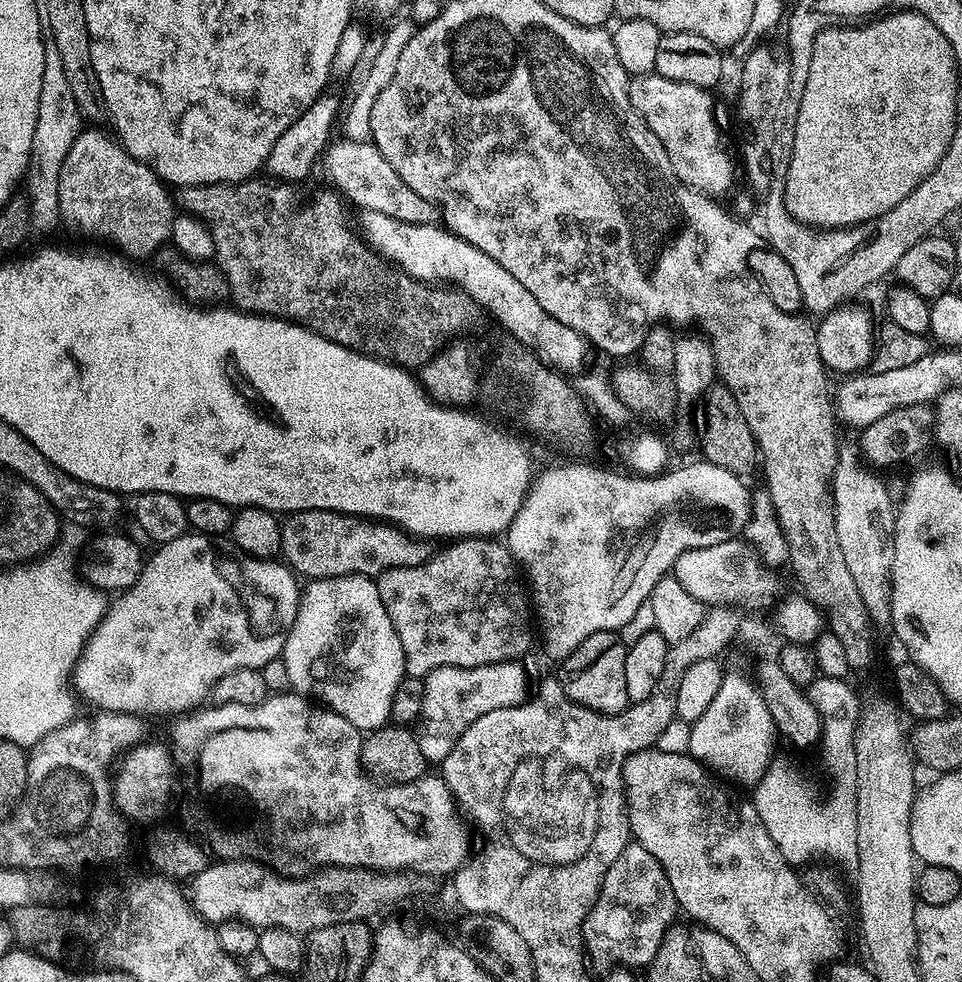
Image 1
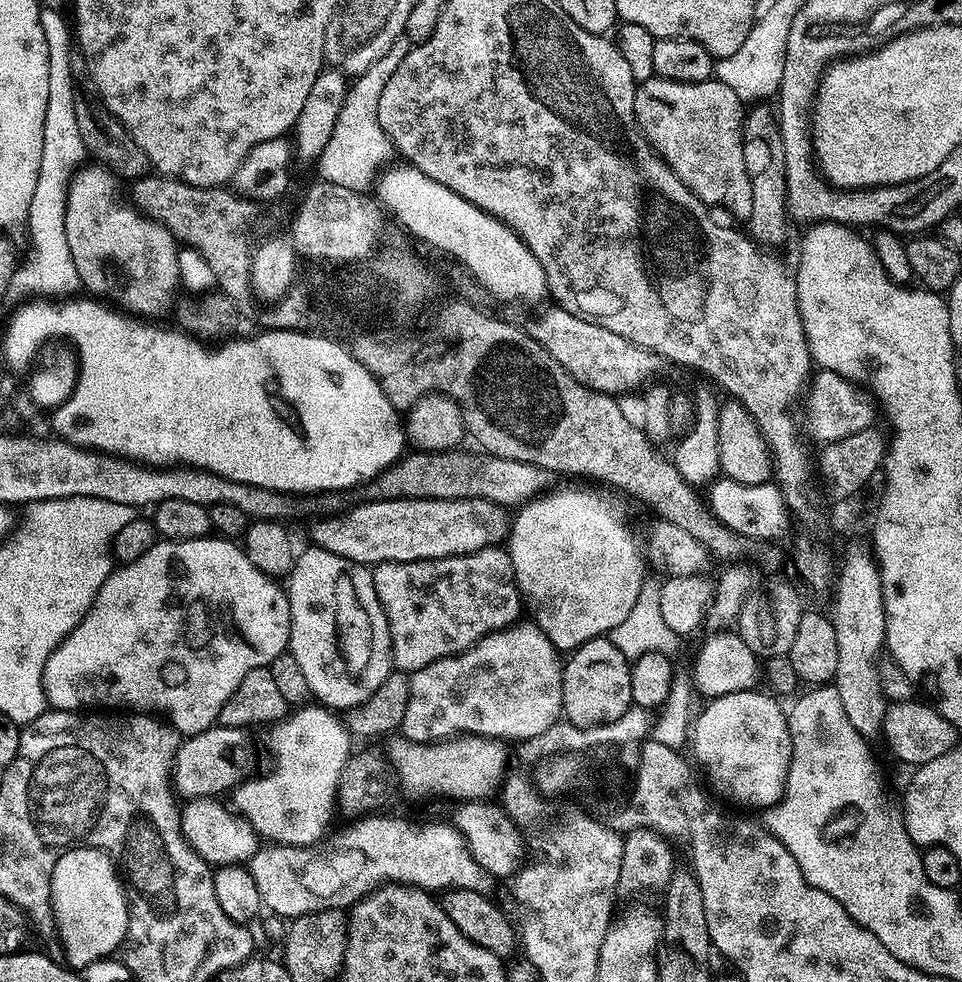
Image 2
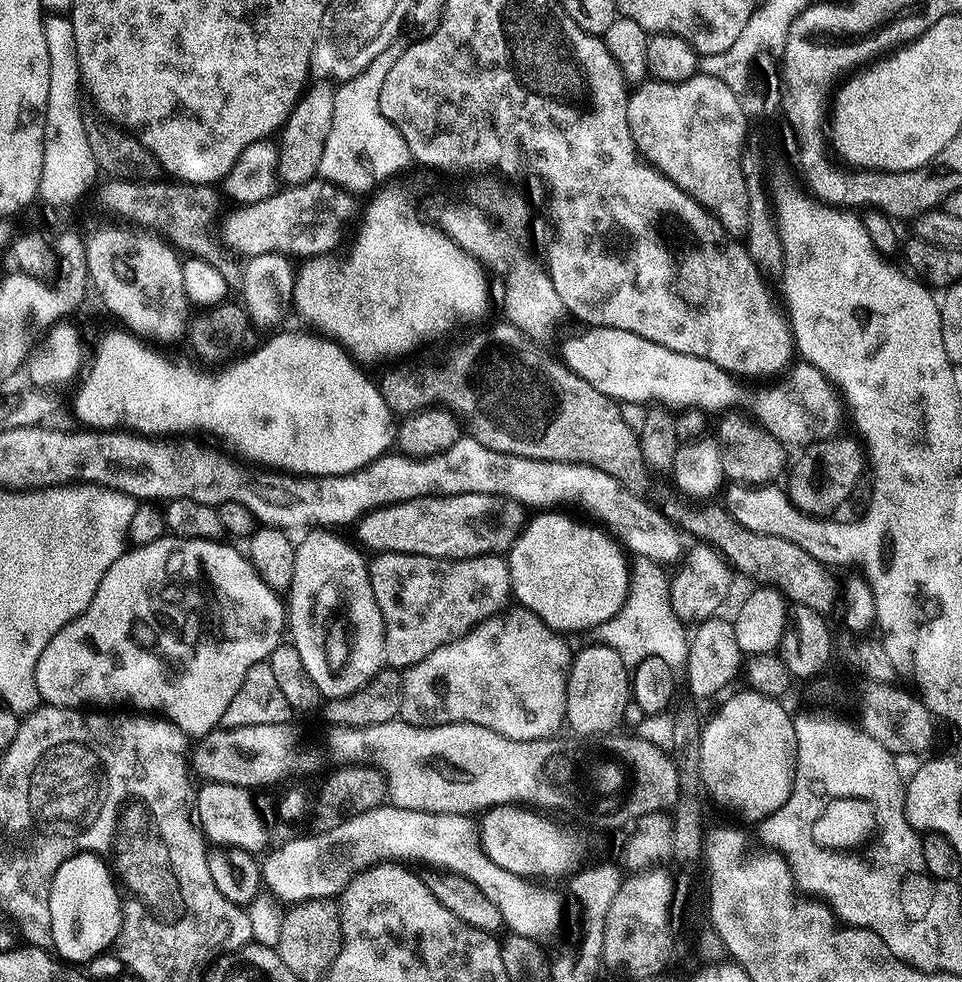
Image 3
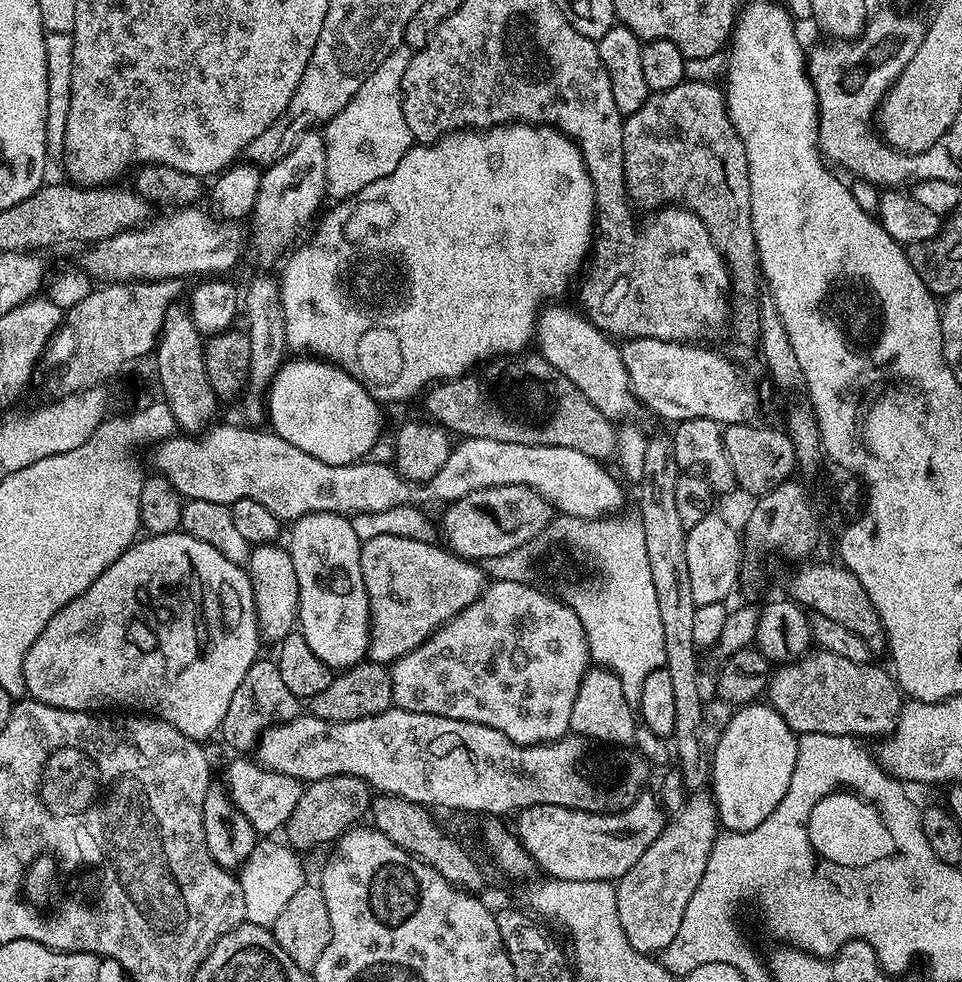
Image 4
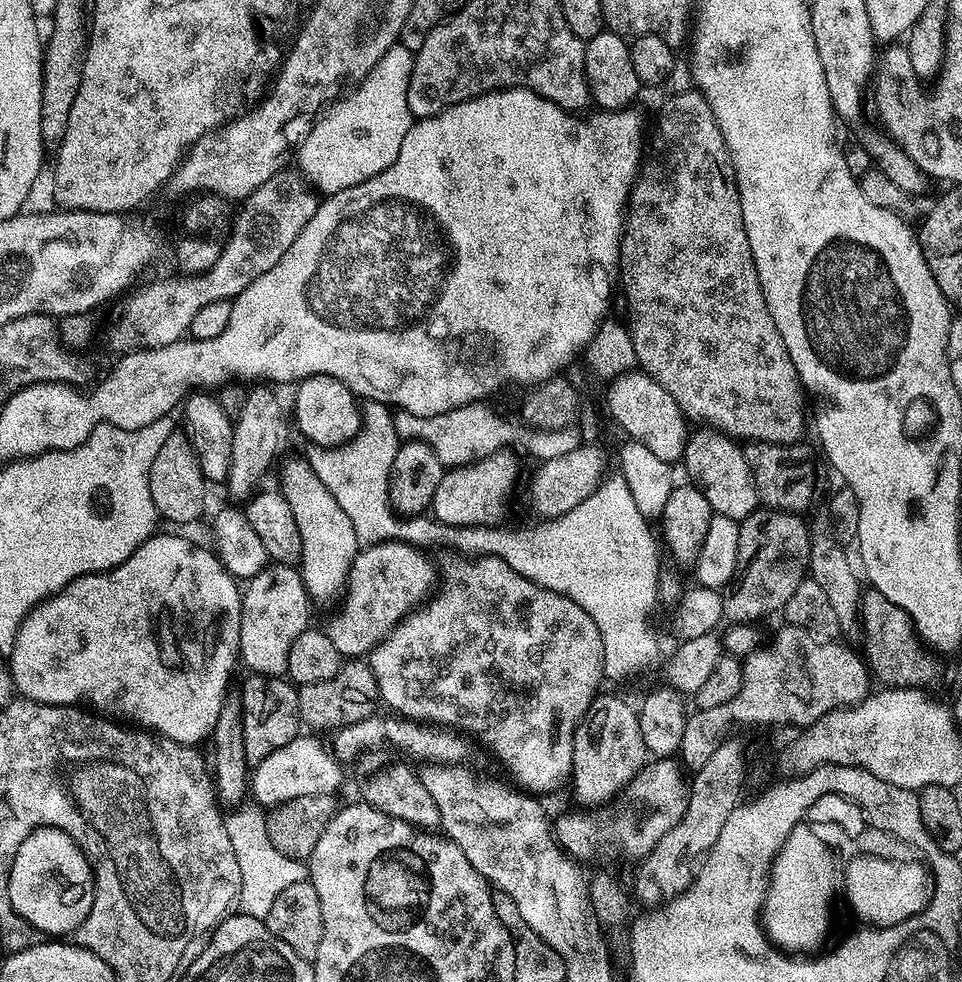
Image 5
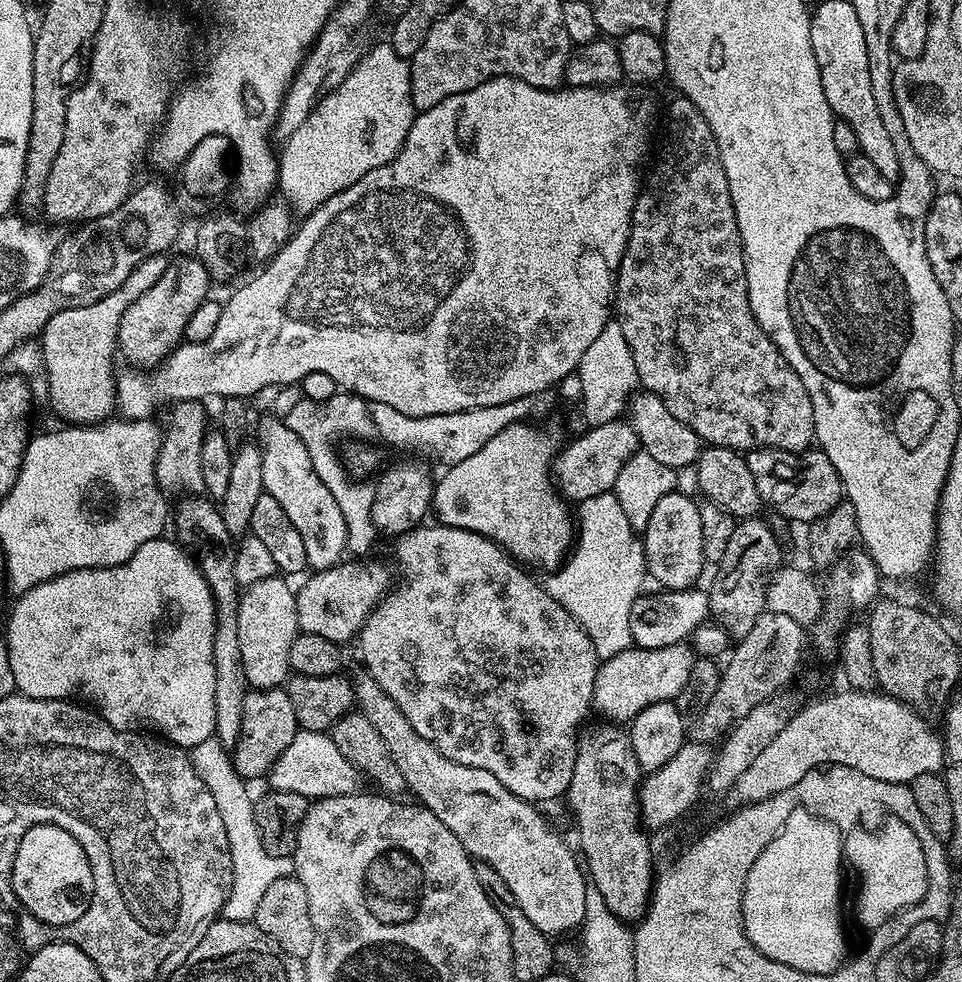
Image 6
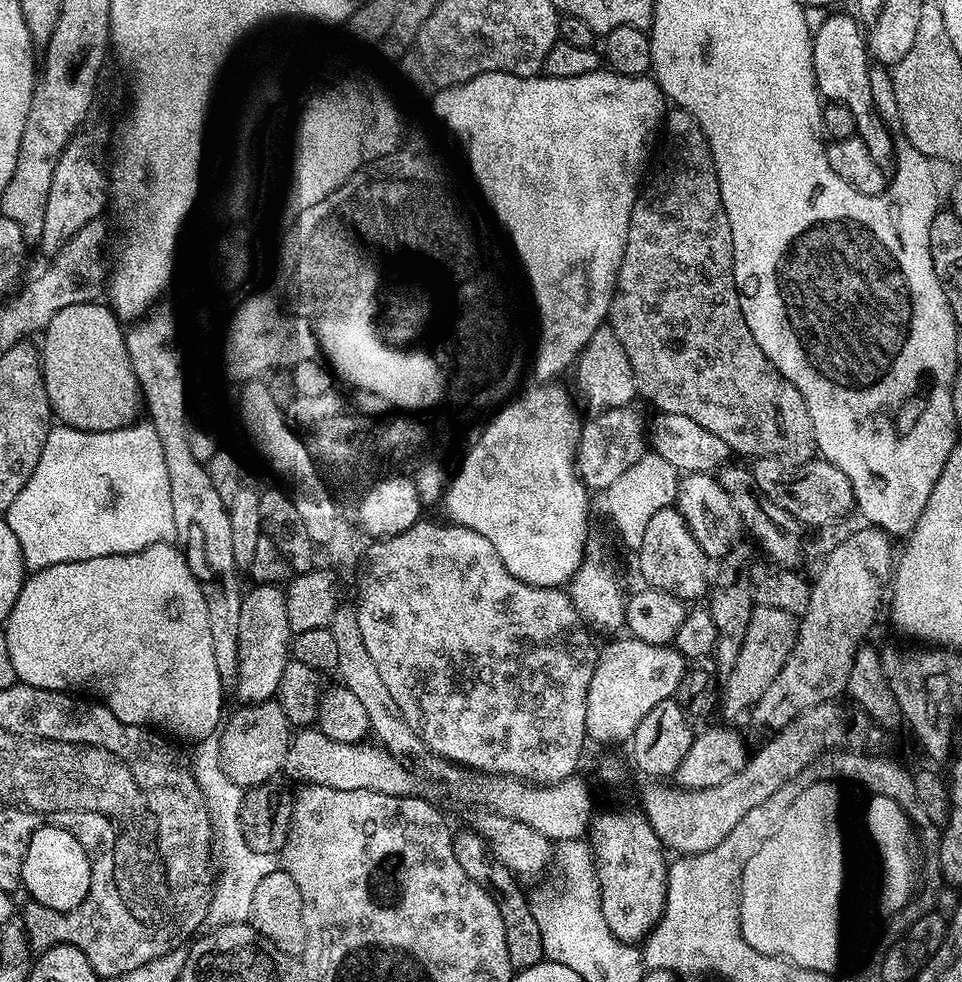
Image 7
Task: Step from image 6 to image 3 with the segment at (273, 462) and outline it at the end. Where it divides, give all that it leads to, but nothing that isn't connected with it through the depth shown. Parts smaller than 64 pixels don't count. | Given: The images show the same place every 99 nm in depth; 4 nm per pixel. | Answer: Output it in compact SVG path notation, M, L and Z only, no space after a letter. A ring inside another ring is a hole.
M312 530L305 535L308 537L304 541L296 544L294 578L286 593L286 628L290 642L298 650L306 672L324 698L354 694L354 690L366 686L366 682L370 682L370 678L374 678L374 674L378 674L386 664L384 619L370 586L369 561L364 560L355 543L347 544L336 535L340 534L332 530Z

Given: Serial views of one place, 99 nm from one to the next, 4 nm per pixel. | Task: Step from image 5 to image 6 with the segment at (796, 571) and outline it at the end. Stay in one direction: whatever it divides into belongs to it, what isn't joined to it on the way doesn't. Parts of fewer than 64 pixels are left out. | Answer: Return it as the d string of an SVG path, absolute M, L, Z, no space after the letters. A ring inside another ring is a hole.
M744 518L737 523L736 528L730 534L730 542L724 551L724 559L719 561L720 577L713 582L712 588L708 592L708 610L711 619L719 624L729 637L739 638L750 634L754 630L754 622L758 622L760 615L766 611L765 588L768 579L777 568L781 567L784 552L780 549L780 544L776 541L776 536L772 533L772 528L761 518Z

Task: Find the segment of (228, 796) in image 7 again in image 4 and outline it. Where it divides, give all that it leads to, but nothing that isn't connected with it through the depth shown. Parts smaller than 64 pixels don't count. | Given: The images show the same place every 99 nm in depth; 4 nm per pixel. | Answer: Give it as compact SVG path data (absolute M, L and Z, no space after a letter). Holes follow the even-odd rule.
M261 839L238 872L242 898L246 902L244 919L249 924L271 926L278 914L282 914L286 902L290 902L290 898L294 898L294 894L298 894L298 890L302 890L306 883L304 868L296 857L299 855L287 843L275 844L272 840L275 839Z

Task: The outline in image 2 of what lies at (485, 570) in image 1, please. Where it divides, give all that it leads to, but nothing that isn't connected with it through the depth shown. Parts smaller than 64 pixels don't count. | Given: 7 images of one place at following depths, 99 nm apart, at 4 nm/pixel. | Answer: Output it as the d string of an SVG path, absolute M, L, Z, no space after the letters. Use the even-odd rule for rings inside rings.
M493 546L465 556L447 556L437 560L387 560L371 569L378 602L388 619L392 639L392 662L409 674L430 666L430 662L468 651L484 636L511 628L521 619L522 597L516 585L512 560L503 547Z

